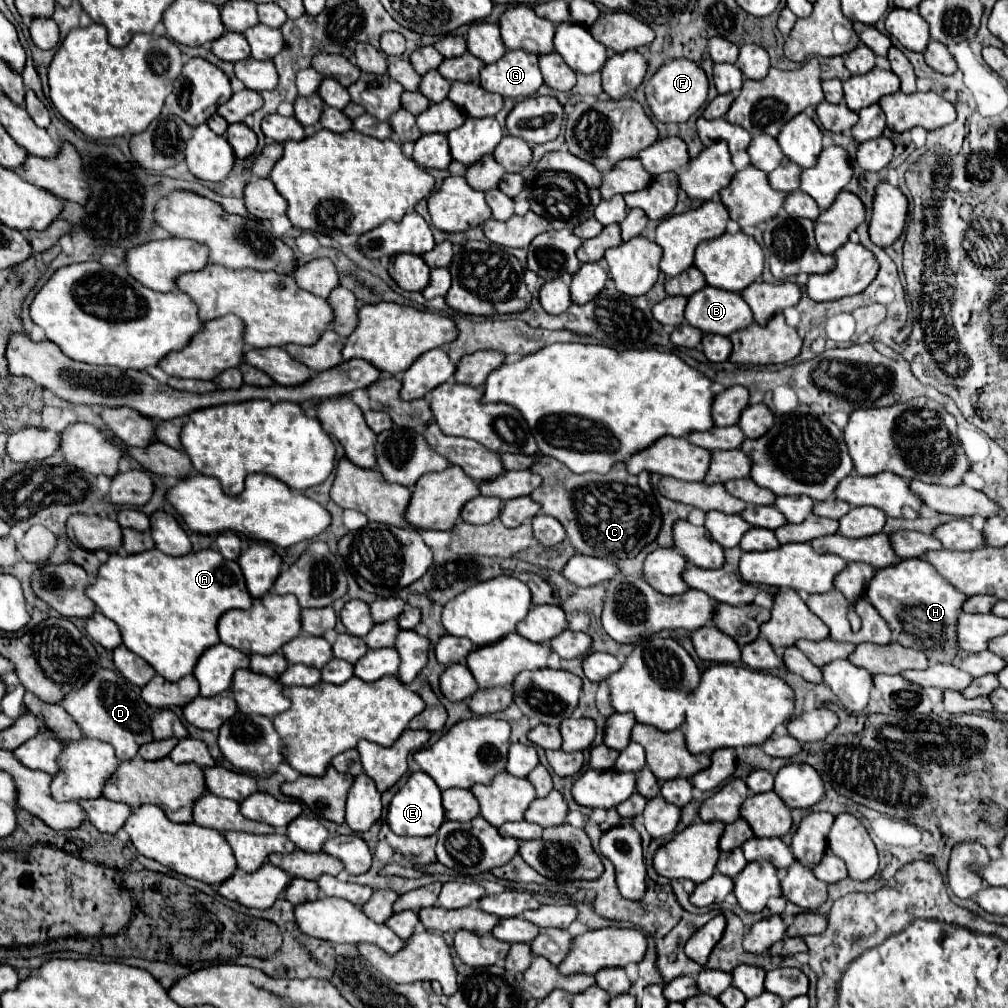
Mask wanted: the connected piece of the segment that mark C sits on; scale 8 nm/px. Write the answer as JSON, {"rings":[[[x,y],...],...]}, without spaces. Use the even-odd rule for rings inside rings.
{"rings":[[[541,457],[531,471],[541,475],[543,483],[529,497],[543,507],[543,513],[555,517],[565,527],[567,539],[579,553],[605,559],[631,559],[657,539],[663,521],[647,471],[631,475],[625,463],[617,463],[607,475],[575,475],[551,457]]]}

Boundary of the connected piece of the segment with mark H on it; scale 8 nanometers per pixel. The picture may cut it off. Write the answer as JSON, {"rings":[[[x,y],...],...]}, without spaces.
{"rings":[[[905,559],[893,567],[879,569],[867,585],[865,599],[887,621],[889,629],[903,647],[925,651],[931,663],[951,663],[957,647],[957,617],[967,599],[947,583],[931,563],[923,559]]]}

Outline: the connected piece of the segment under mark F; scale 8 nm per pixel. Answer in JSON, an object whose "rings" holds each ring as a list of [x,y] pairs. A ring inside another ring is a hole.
{"rings":[[[671,59],[671,61],[663,63],[657,69],[657,73],[647,81],[645,97],[647,97],[647,105],[653,113],[653,117],[657,121],[683,123],[705,103],[707,89],[709,89],[707,75],[697,63],[693,63],[689,59]]]}

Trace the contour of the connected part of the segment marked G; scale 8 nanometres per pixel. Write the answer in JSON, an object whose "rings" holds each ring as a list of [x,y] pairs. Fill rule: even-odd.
{"rings":[[[523,49],[507,51],[497,63],[485,65],[479,81],[483,89],[501,97],[531,97],[543,85],[537,55]]]}

